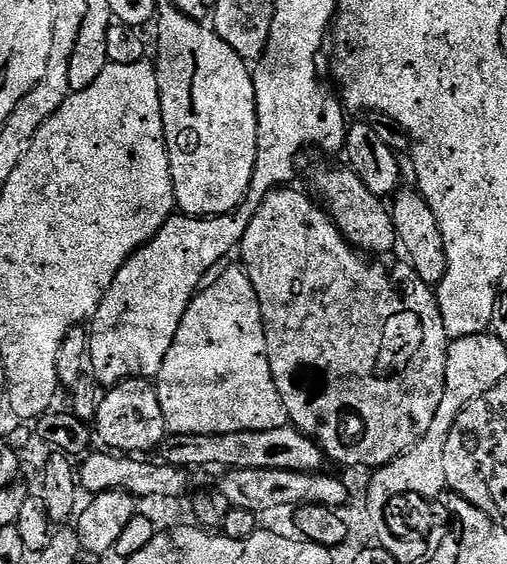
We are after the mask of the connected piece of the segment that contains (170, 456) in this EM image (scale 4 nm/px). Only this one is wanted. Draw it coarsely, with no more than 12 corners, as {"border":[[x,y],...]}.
{"border":[[291,425],[171,433],[162,464],[318,472],[320,446]]}

